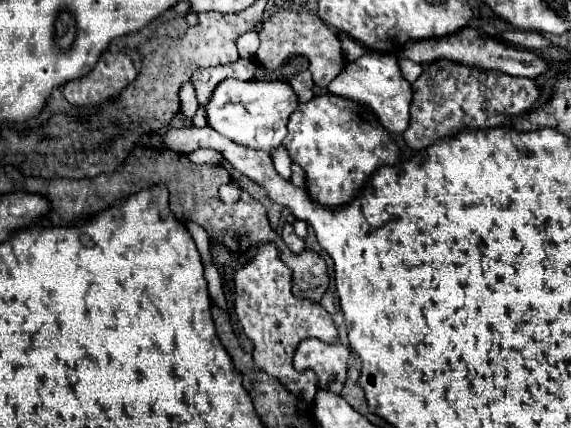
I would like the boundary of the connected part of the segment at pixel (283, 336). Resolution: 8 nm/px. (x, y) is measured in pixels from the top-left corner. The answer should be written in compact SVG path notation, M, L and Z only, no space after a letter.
M274 243L258 245L256 257L234 275L234 305L240 319L240 325L246 337L254 343L254 365L276 377L290 393L310 405L316 395L316 377L314 371L296 371L292 365L294 351L300 341L318 337L322 341L338 341L338 331L330 313L312 299L298 299L292 295L292 271L278 257Z

